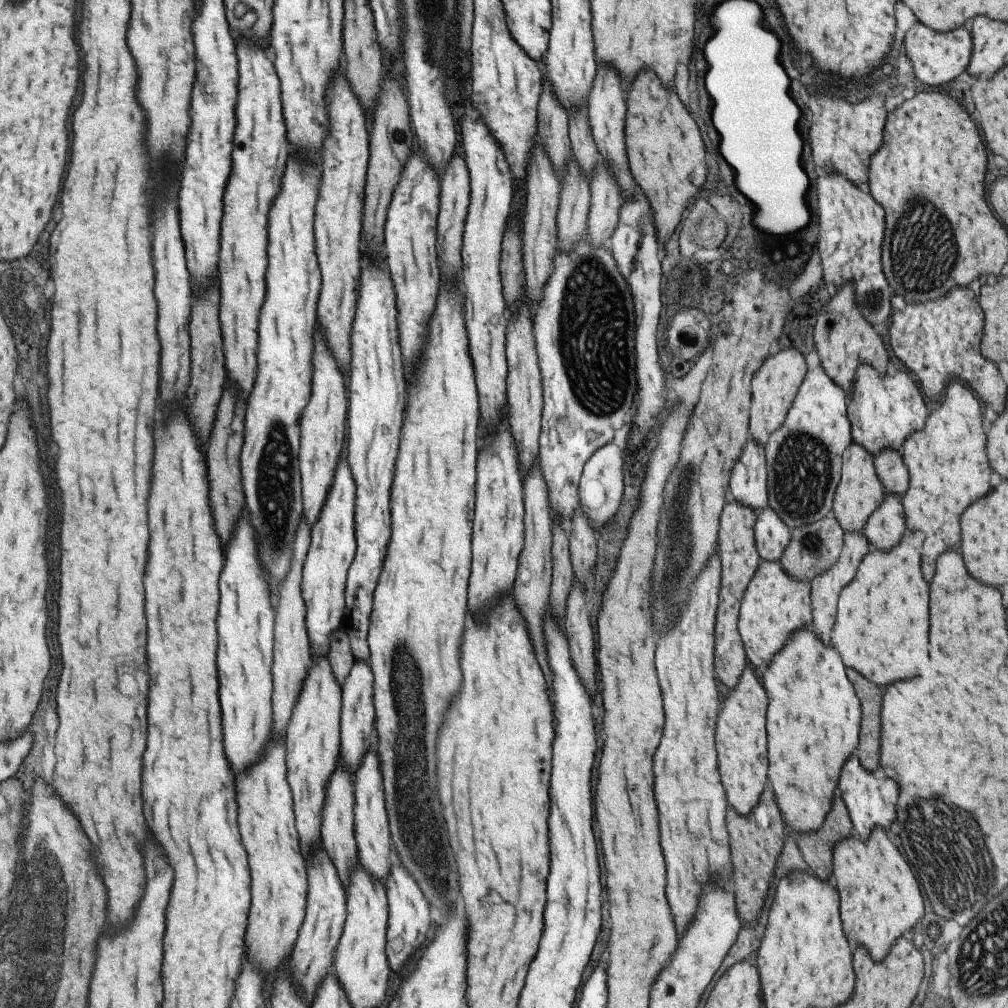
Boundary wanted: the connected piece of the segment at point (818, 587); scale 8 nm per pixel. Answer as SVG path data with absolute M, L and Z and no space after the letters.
M844 533L842 538L842 547L838 559L831 565L824 573L816 576L810 582L810 605L813 610L811 616L813 616L813 634L823 642L823 644L829 644L829 632L831 632L831 626L835 622L835 606L837 606L837 596L841 592L841 588L845 584L849 584L849 580L853 578L853 572L857 570L857 564L861 562L861 556L871 550L867 539L861 533Z

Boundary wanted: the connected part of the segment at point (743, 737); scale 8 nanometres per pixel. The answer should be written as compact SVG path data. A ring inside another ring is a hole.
M747 668L735 690L723 702L723 708L715 719L715 748L717 748L717 768L721 784L725 788L727 804L741 816L747 816L757 804L761 788L765 784L767 772L767 752L765 752L765 708L767 698L757 682L755 674Z

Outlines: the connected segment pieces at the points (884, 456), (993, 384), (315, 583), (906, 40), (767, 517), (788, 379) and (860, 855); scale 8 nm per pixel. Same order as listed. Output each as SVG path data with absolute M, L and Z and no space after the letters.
M883 449L873 456L872 463L885 494L900 498L907 490L908 474L899 452Z
M955 288L945 298L921 303L906 303L903 312L893 311L889 327L889 341L894 354L917 378L918 387L925 396L925 408L933 408L937 398L952 378L961 378L979 396L979 400L991 406L999 414L1006 401L1007 386L997 367L983 358L979 343L982 337L984 314L977 298L967 288Z
M343 458L337 464L333 482L317 520L310 528L310 543L302 564L300 595L305 609L305 628L310 652L326 656L331 633L342 628L346 572L356 551L354 539L354 482Z
M915 22L905 32L902 44L905 56L911 62L913 76L925 86L939 86L939 84L955 80L961 72L965 71L971 56L971 34L965 32L963 26L955 32L941 34L941 32L930 30L921 22Z
M769 508L757 512L753 525L755 546L761 561L777 561L787 548L790 531Z
M791 348L791 350L785 350L785 352L769 355L752 374L748 429L752 440L758 445L763 447L771 432L775 428L779 428L779 424L783 422L783 418L785 418L787 410L790 409L792 400L805 376L805 368L804 355Z
M879 827L873 828L866 841L862 841L855 834L841 839L834 844L832 850L832 874L835 878L835 890L839 896L839 912L845 936L853 942L863 946L873 960L881 960L889 952L892 944L911 926L921 920L923 916L923 898L919 886L913 878L903 856L895 850L891 840L885 836L885 831Z

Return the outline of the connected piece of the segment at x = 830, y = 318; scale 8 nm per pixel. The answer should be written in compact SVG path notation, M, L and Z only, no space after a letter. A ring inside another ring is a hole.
M845 283L836 290L835 295L817 315L813 331L813 347L817 351L820 367L829 380L832 380L847 396L852 392L858 365L869 365L881 375L885 375L890 369L885 346L878 330L873 328L857 310L852 284Z

